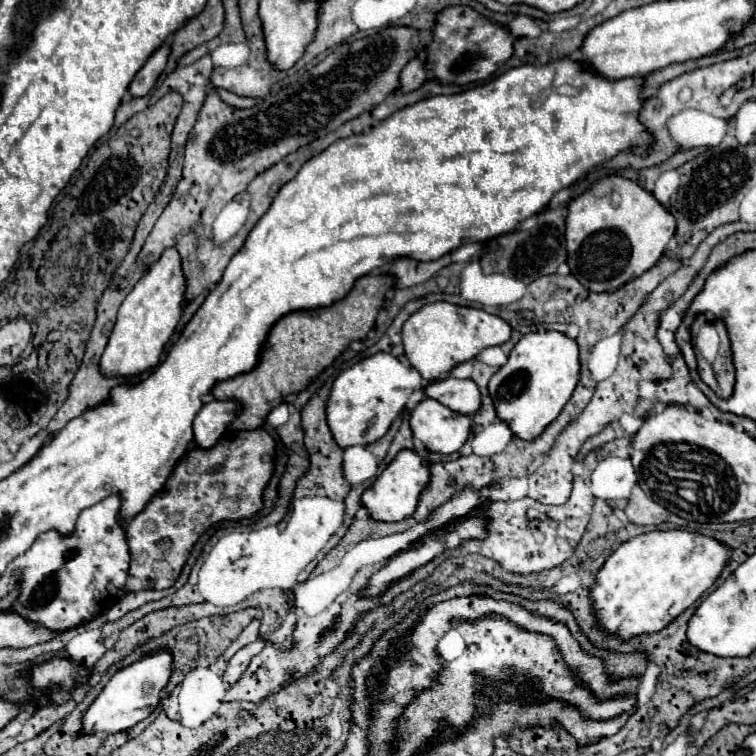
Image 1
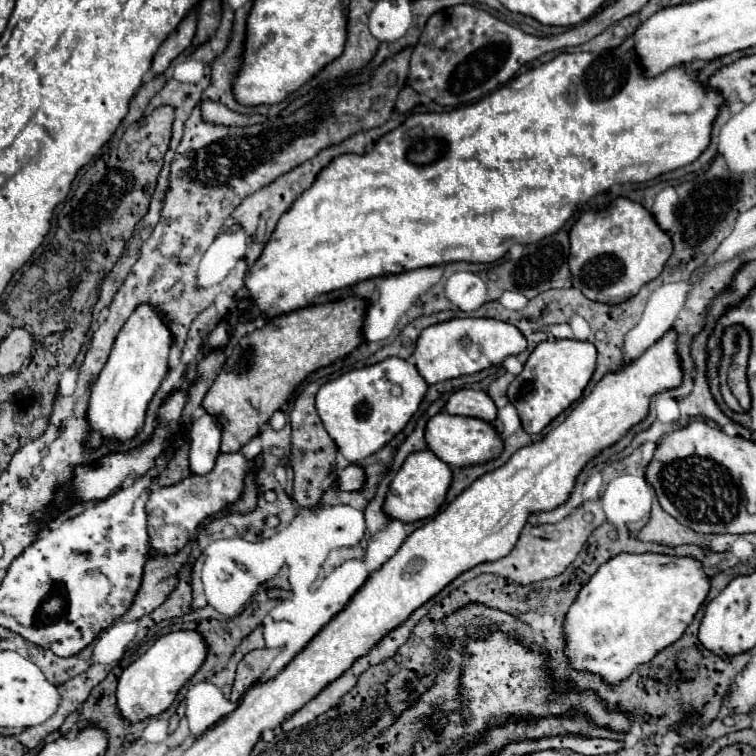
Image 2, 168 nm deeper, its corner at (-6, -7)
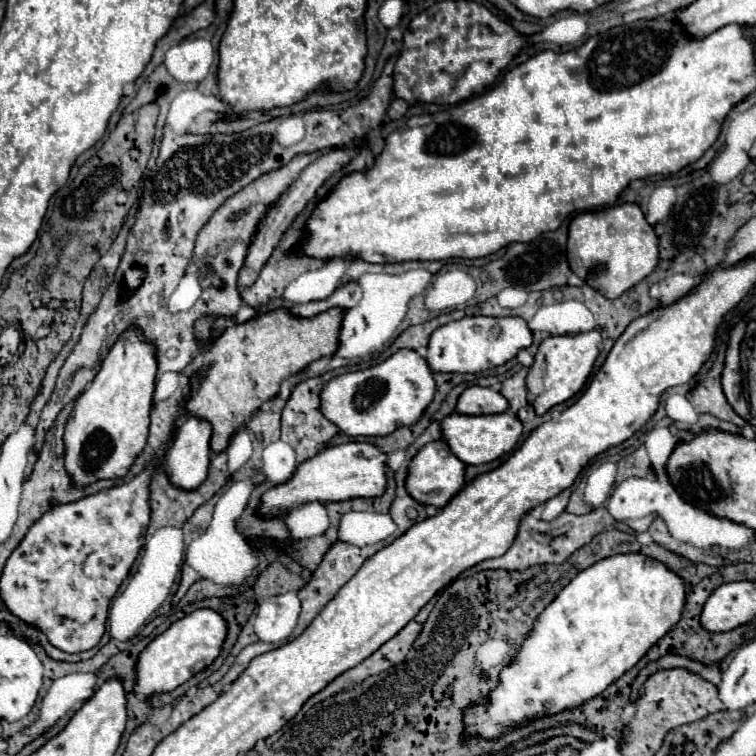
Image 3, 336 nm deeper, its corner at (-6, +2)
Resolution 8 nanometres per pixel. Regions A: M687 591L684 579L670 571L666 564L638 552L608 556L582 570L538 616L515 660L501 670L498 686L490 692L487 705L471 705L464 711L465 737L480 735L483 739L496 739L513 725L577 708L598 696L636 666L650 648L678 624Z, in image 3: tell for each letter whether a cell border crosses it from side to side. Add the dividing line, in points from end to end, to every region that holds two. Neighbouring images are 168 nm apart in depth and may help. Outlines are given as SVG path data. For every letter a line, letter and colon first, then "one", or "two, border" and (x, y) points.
A: one

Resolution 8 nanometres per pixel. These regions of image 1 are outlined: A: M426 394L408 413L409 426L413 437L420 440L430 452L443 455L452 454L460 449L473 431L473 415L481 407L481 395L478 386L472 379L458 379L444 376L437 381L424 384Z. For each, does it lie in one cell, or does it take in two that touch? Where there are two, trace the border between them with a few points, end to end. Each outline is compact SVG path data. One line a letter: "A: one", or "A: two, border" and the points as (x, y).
A: two, border (426, 397), (433, 397), (454, 411), (463, 413), (471, 418)

